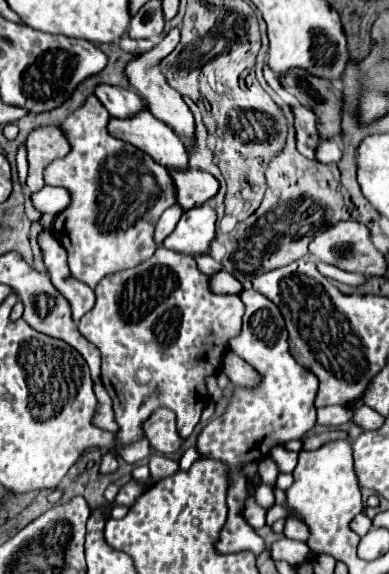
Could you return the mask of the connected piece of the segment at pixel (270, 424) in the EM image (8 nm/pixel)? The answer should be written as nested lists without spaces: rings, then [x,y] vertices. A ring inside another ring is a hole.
[[[242,290],[240,298],[246,306],[246,312],[242,332],[240,336],[230,340],[230,350],[260,374],[260,384],[256,388],[234,388],[224,414],[210,420],[198,434],[196,450],[200,458],[214,458],[230,468],[228,480],[232,480],[232,484],[228,488],[228,522],[224,524],[220,540],[216,542],[216,550],[252,550],[254,554],[260,554],[264,550],[264,542],[242,516],[244,500],[248,496],[248,492],[244,490],[244,466],[266,458],[274,446],[286,444],[290,442],[290,438],[302,440],[304,434],[314,428],[314,396],[318,392],[318,378],[290,356],[288,332],[284,328],[284,318],[278,306],[256,290]]]

